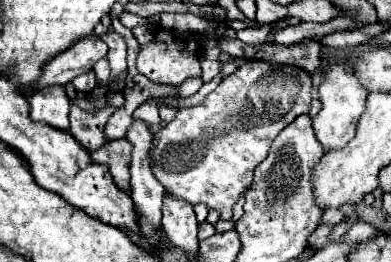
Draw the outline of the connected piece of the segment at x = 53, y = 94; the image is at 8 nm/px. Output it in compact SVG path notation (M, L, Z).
M47 86L29 96L29 118L33 122L45 122L57 130L69 130L69 106L71 100L65 94L65 86Z

